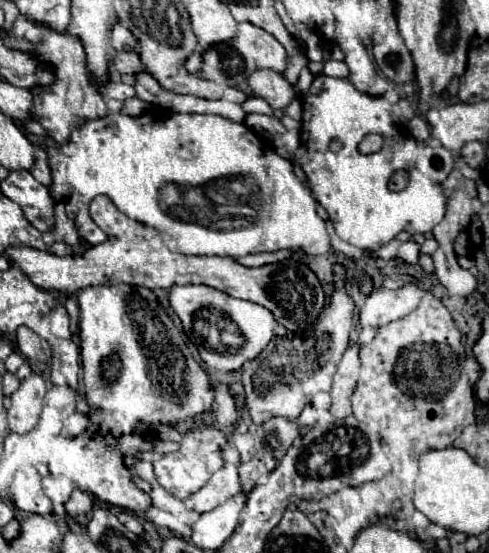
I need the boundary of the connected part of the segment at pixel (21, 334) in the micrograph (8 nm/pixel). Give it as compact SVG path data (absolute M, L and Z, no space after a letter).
M22 326L16 332L18 336L18 350L24 354L30 362L50 362L52 350L46 340L42 340L38 334L34 334L30 328Z

